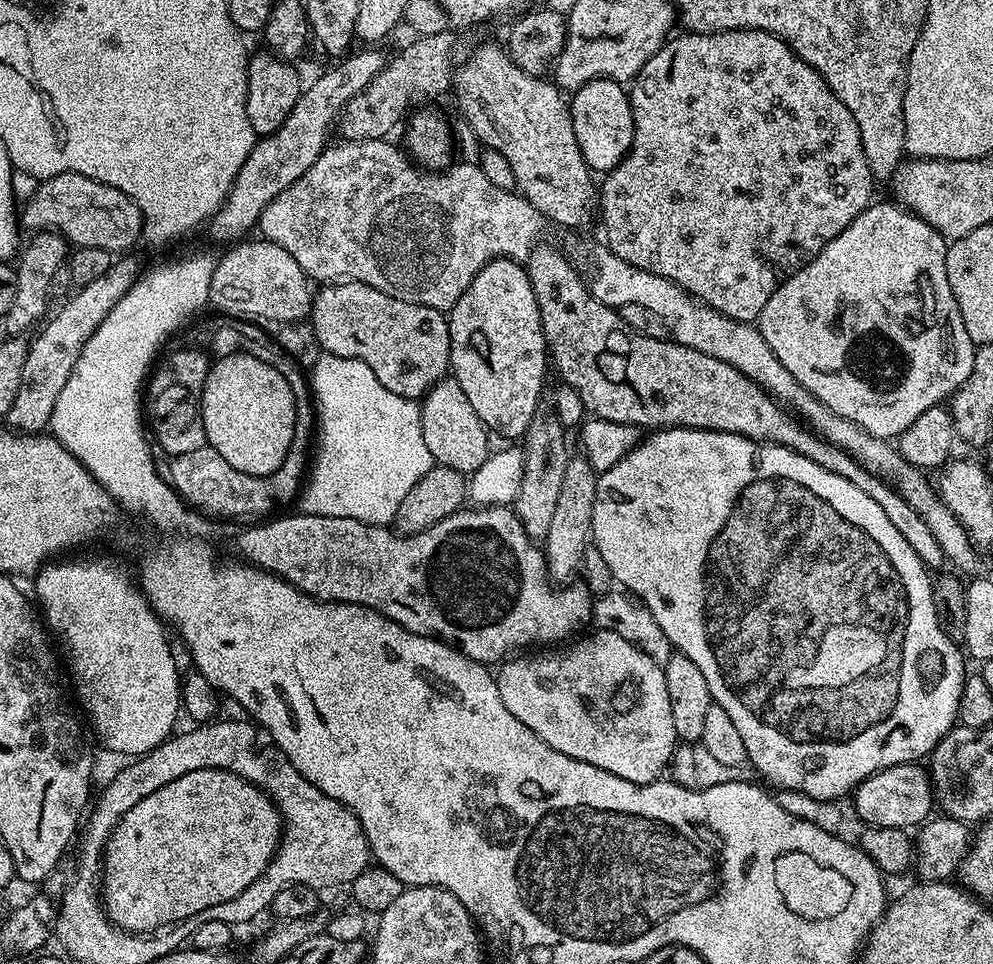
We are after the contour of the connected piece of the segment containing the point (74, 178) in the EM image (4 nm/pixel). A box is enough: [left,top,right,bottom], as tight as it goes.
[18,172,146,254]

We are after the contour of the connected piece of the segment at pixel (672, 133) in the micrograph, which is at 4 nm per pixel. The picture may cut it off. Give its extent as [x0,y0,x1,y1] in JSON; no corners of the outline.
[598,28,874,322]

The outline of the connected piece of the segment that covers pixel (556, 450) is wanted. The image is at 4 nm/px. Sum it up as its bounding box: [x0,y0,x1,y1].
[514,414,570,541]

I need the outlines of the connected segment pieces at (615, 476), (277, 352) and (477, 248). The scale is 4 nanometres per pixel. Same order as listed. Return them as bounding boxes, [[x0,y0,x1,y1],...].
[[592,428,966,801],[212,328,314,506],[258,139,546,313]]

